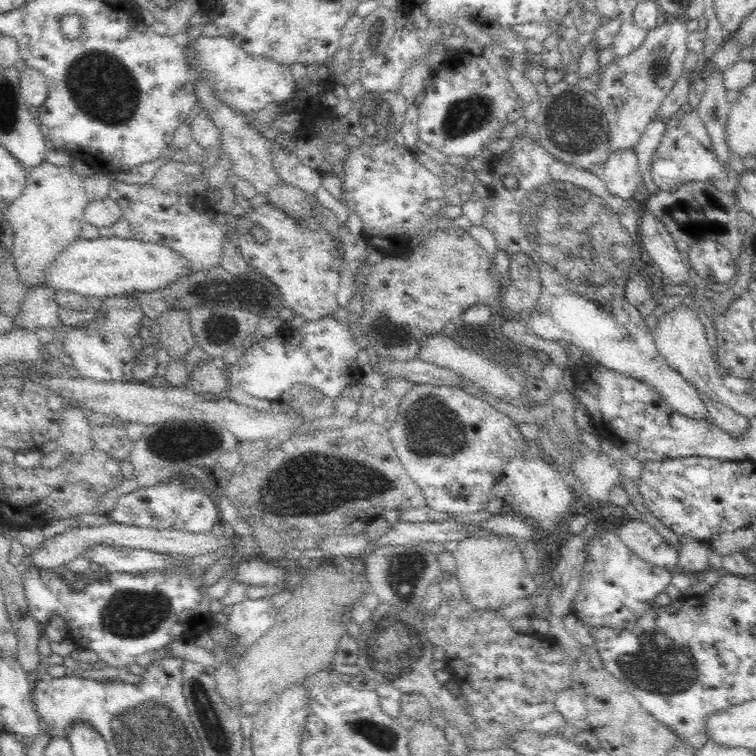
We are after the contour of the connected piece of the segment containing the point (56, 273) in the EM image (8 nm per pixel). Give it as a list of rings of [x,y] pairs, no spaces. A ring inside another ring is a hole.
[[[116,236],[111,238],[98,237],[93,240],[79,238],[71,246],[68,246],[62,254],[58,254],[54,264],[46,272],[44,287],[49,287],[54,292],[62,290],[102,300],[105,297],[129,295],[135,290],[143,293],[162,293],[167,286],[190,274],[192,271],[190,271],[186,259],[162,244],[146,243],[135,239],[125,240],[124,238],[116,238]]]

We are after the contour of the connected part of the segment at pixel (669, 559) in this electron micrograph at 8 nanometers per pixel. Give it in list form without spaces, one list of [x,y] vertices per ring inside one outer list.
[[[632,519],[617,532],[620,540],[642,560],[669,571],[678,571],[678,551],[648,523]]]

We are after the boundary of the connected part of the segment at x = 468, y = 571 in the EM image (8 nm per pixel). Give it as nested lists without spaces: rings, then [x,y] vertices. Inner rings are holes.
[[[468,537],[453,552],[458,584],[468,602],[478,610],[496,611],[522,597],[530,597],[539,588],[526,569],[524,555],[510,539]]]

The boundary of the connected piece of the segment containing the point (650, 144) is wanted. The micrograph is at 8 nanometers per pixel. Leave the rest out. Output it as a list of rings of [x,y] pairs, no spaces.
[[[654,118],[649,122],[648,128],[642,133],[638,144],[634,146],[635,153],[637,154],[639,171],[641,172],[641,180],[651,193],[657,193],[660,190],[660,188],[656,186],[652,176],[651,160],[665,130],[666,121]]]

